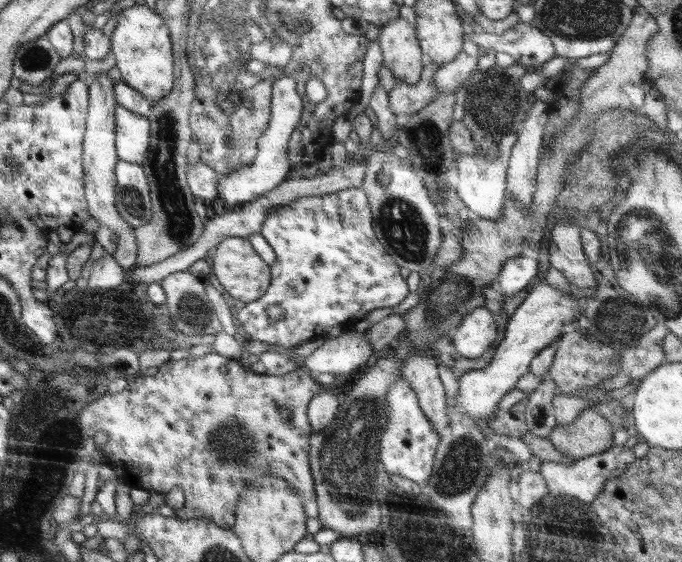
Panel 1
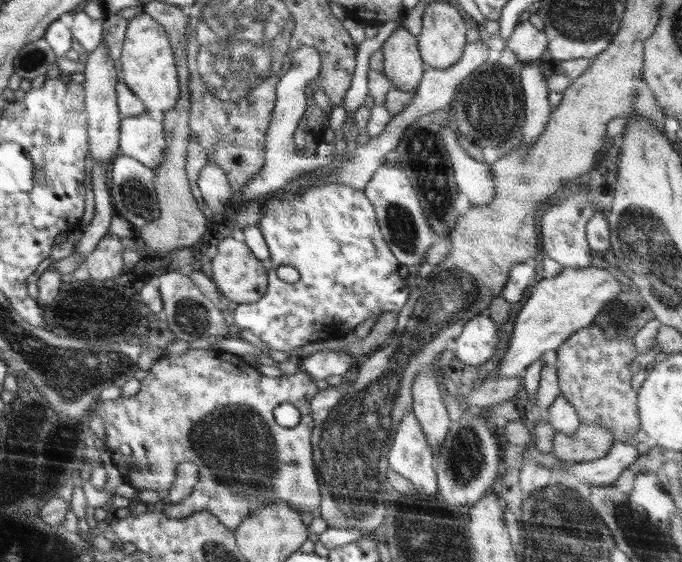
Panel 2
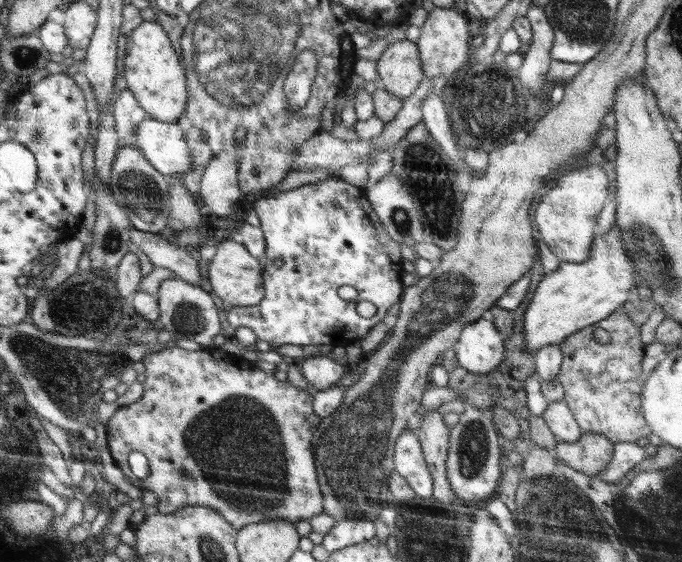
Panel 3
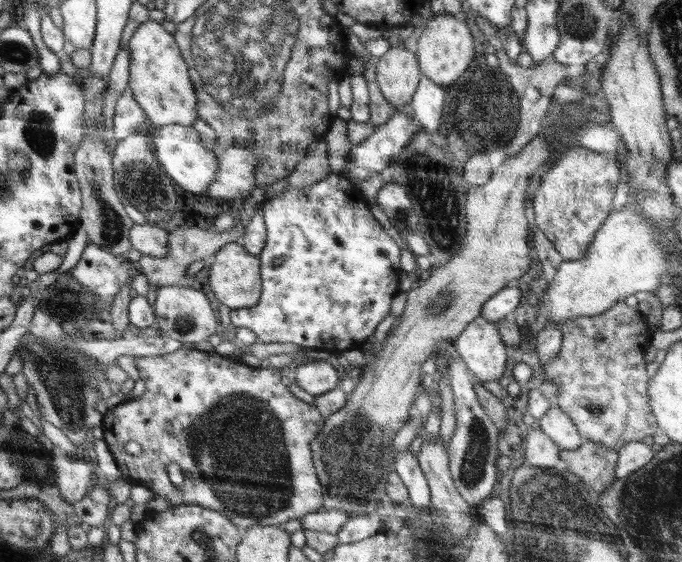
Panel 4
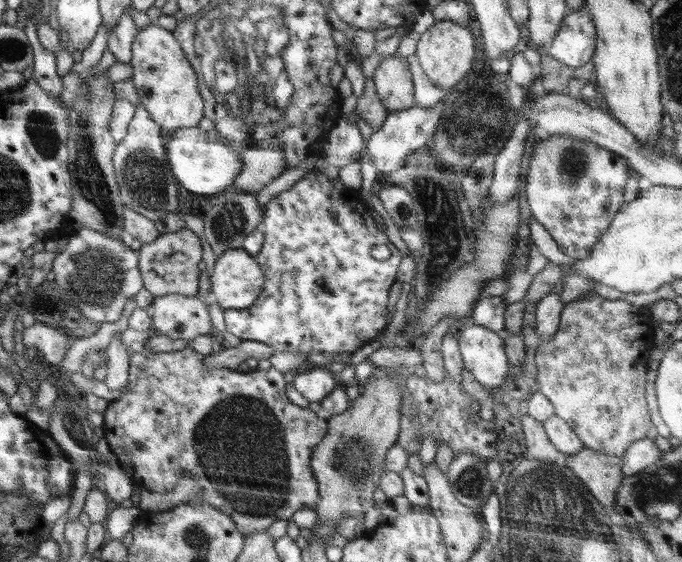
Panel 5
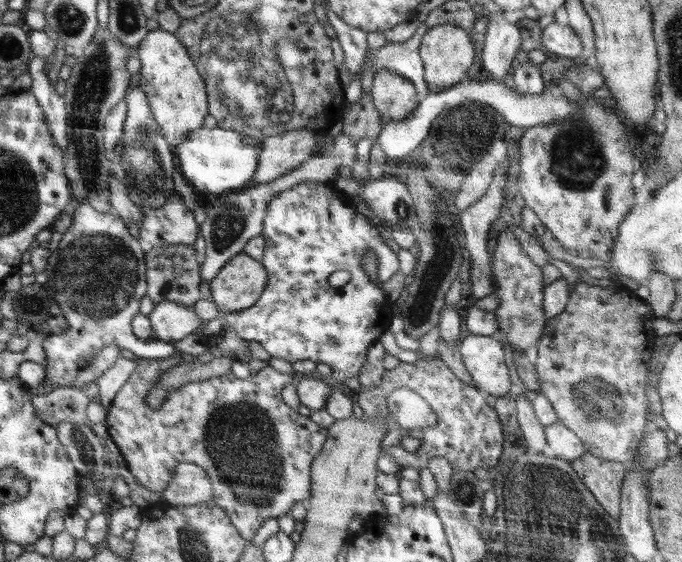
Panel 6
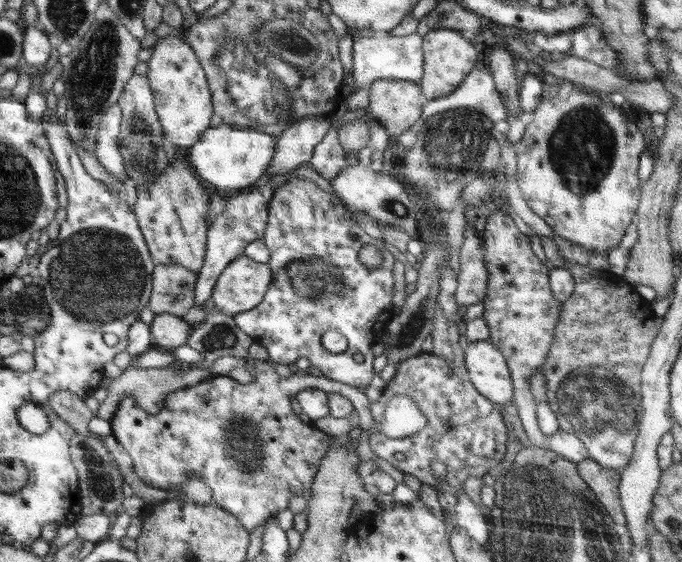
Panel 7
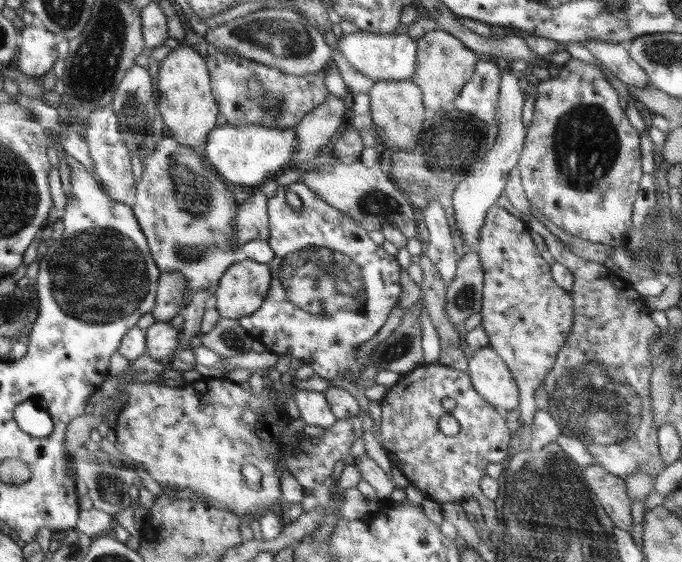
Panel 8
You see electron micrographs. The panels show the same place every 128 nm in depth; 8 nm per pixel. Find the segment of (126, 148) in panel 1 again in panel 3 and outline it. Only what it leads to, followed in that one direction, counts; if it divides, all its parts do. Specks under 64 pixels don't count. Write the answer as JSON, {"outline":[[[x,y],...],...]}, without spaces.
{"outline":[[[148,116],[136,127],[135,145],[152,168],[164,177],[183,177],[190,171],[192,159],[186,144],[186,132],[179,122],[160,122]]]}

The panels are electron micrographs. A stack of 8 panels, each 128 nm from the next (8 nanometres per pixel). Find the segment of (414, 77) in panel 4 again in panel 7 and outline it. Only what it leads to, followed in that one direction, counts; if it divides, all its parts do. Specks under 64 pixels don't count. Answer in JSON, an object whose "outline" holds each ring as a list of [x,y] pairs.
{"outline":[[[381,78],[370,87],[368,111],[392,137],[410,131],[421,119],[420,86],[409,80]]]}

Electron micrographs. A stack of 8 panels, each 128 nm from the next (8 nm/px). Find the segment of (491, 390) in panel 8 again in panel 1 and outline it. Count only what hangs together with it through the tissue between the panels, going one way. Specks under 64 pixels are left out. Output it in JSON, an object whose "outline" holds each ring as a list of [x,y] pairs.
{"outline":[[[482,306],[475,308],[470,314],[465,314],[463,321],[455,328],[453,336],[450,338],[451,348],[466,358],[482,356],[496,340],[497,324],[494,318],[495,315]]]}

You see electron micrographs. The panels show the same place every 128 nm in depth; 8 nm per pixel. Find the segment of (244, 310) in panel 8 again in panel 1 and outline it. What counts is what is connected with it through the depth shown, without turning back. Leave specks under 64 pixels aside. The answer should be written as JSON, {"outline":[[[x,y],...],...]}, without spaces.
{"outline":[[[230,236],[221,240],[216,254],[213,255],[211,270],[230,296],[245,303],[260,298],[268,290],[272,280],[270,265],[258,256],[251,242],[244,237]]]}

